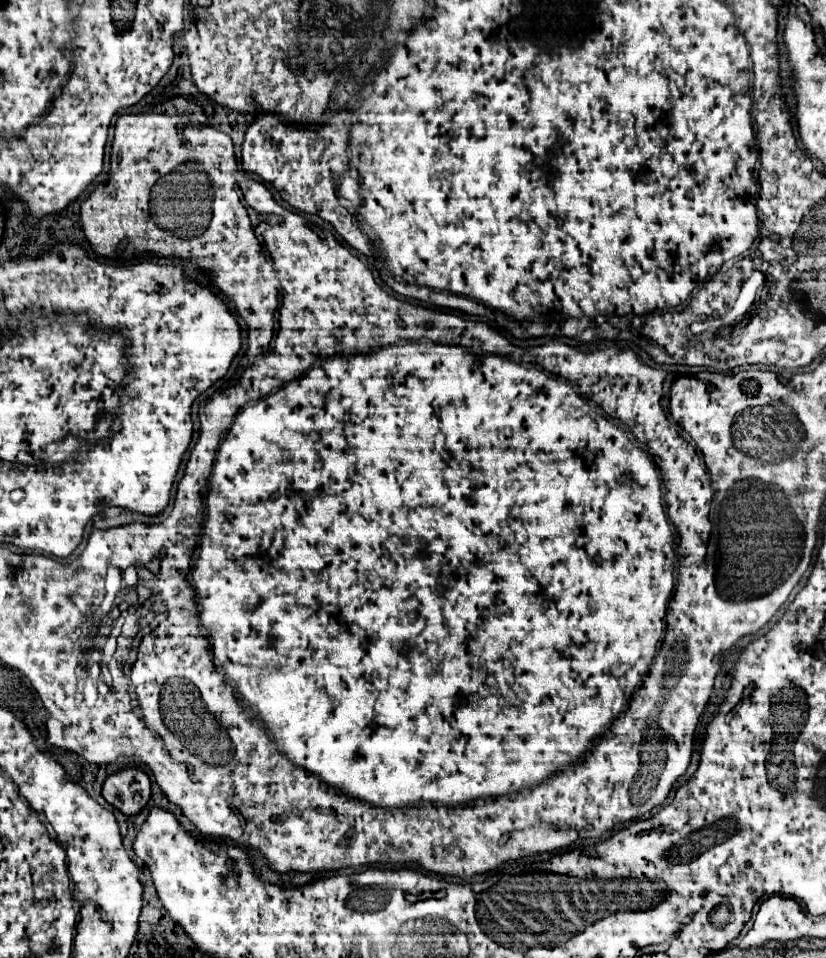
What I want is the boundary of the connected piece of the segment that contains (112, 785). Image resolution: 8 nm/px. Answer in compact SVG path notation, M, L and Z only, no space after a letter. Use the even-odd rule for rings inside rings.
M123 768L107 776L103 798L127 816L135 816L151 796L151 780L141 768Z

